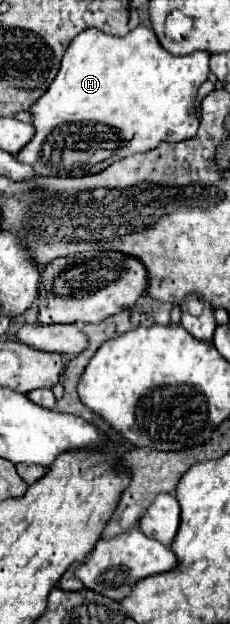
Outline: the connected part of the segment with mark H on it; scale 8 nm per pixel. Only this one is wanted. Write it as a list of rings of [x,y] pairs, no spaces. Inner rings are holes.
[[[138,26],[130,30],[124,38],[102,34],[96,28],[84,30],[70,42],[62,58],[60,72],[50,84],[50,88],[46,90],[46,94],[38,98],[38,102],[30,108],[36,134],[28,142],[28,146],[18,152],[16,158],[24,164],[30,164],[38,176],[66,176],[66,174],[82,176],[82,174],[102,172],[106,166],[118,162],[120,158],[126,158],[128,154],[148,152],[160,142],[180,142],[192,138],[198,130],[198,118],[196,114],[190,112],[190,108],[194,104],[198,88],[208,78],[210,72],[208,58],[210,54],[206,52],[192,52],[188,56],[178,56],[174,60],[174,56],[160,46],[154,30],[146,26]],[[92,124],[106,124],[118,130],[118,136],[112,136],[112,144],[110,144],[112,150],[106,144],[106,136],[94,136]],[[86,146],[102,150],[102,154],[110,158],[92,158],[94,154],[86,156],[84,152],[88,150]]]

